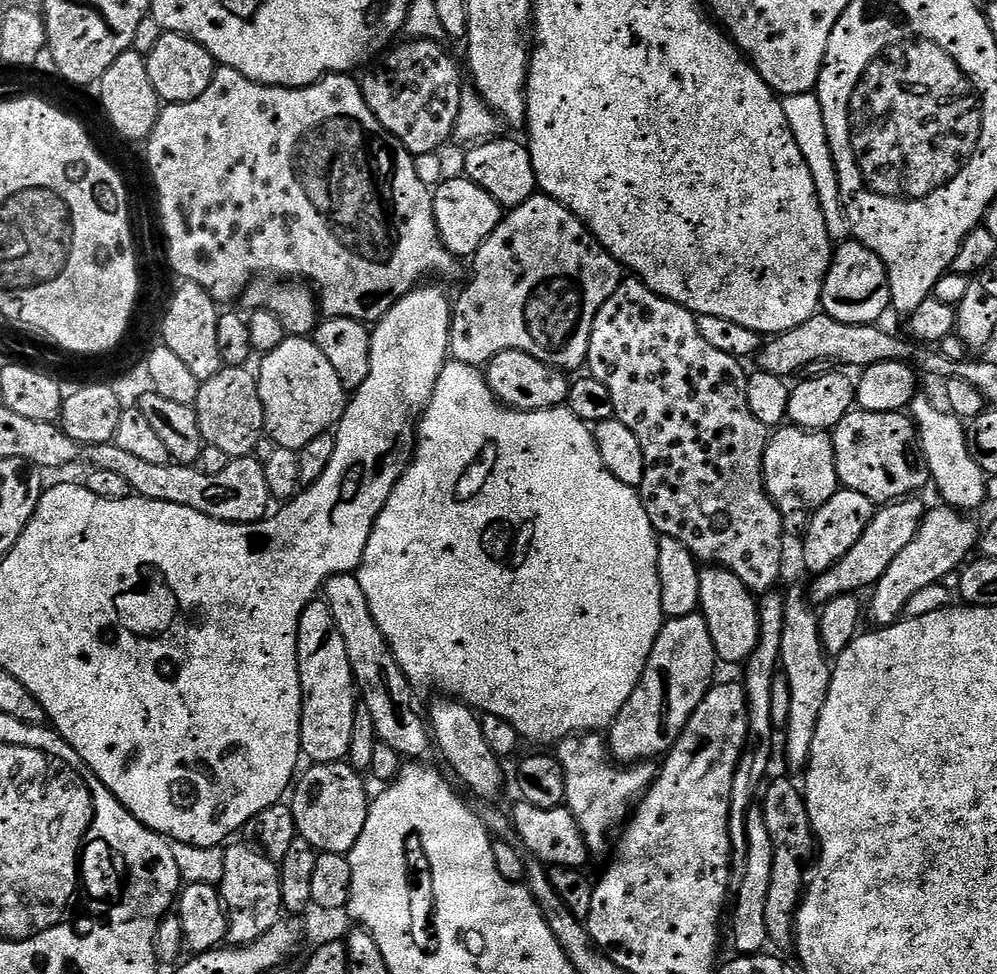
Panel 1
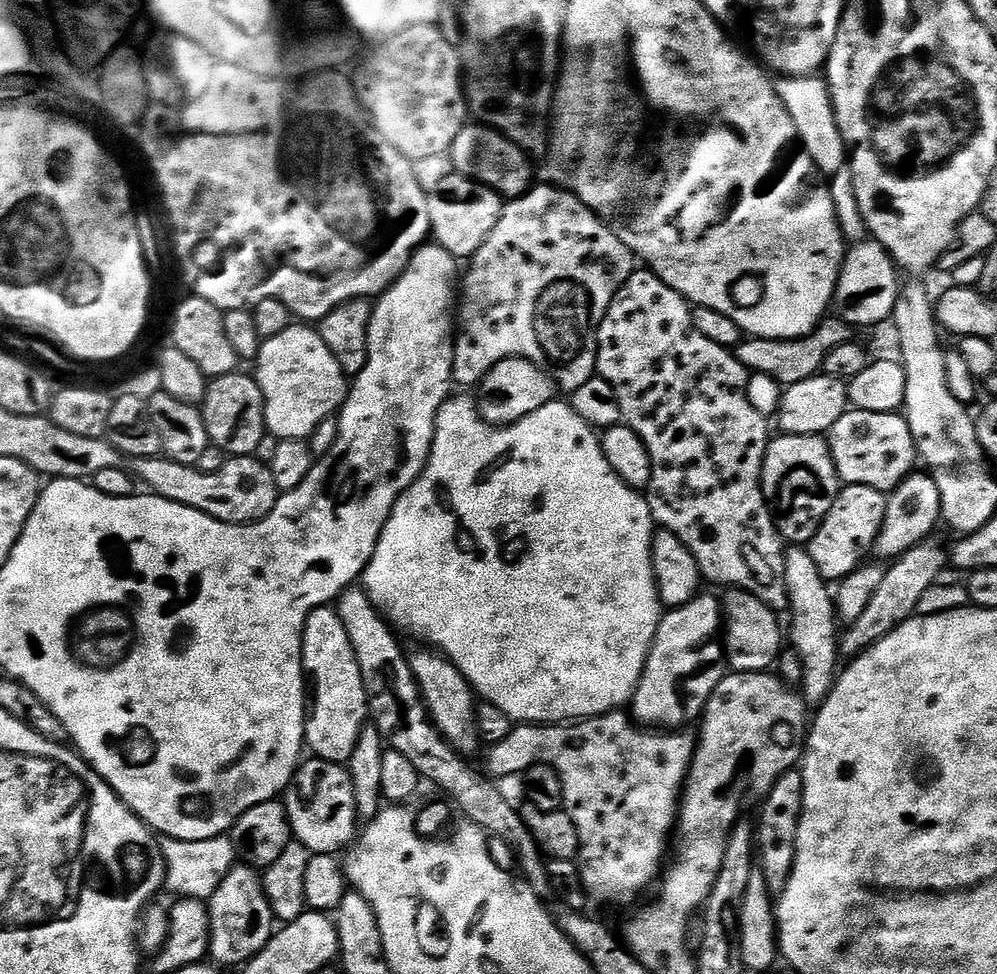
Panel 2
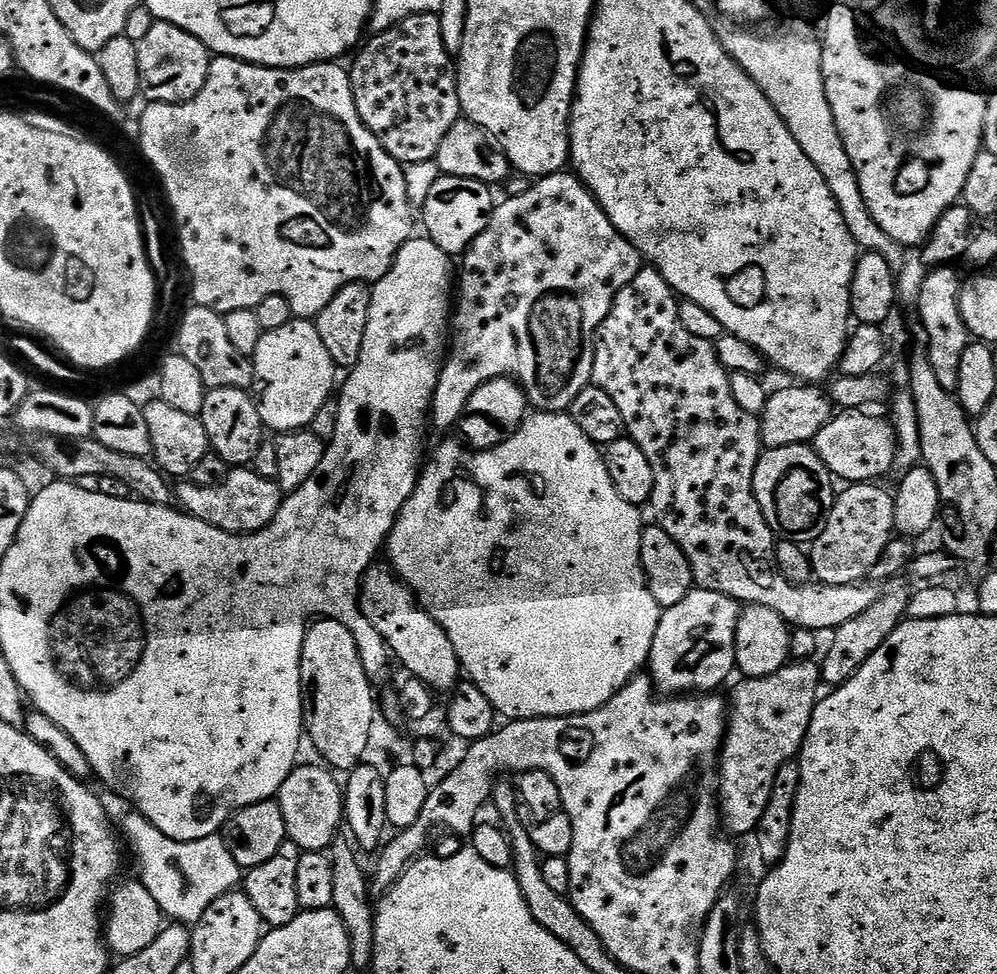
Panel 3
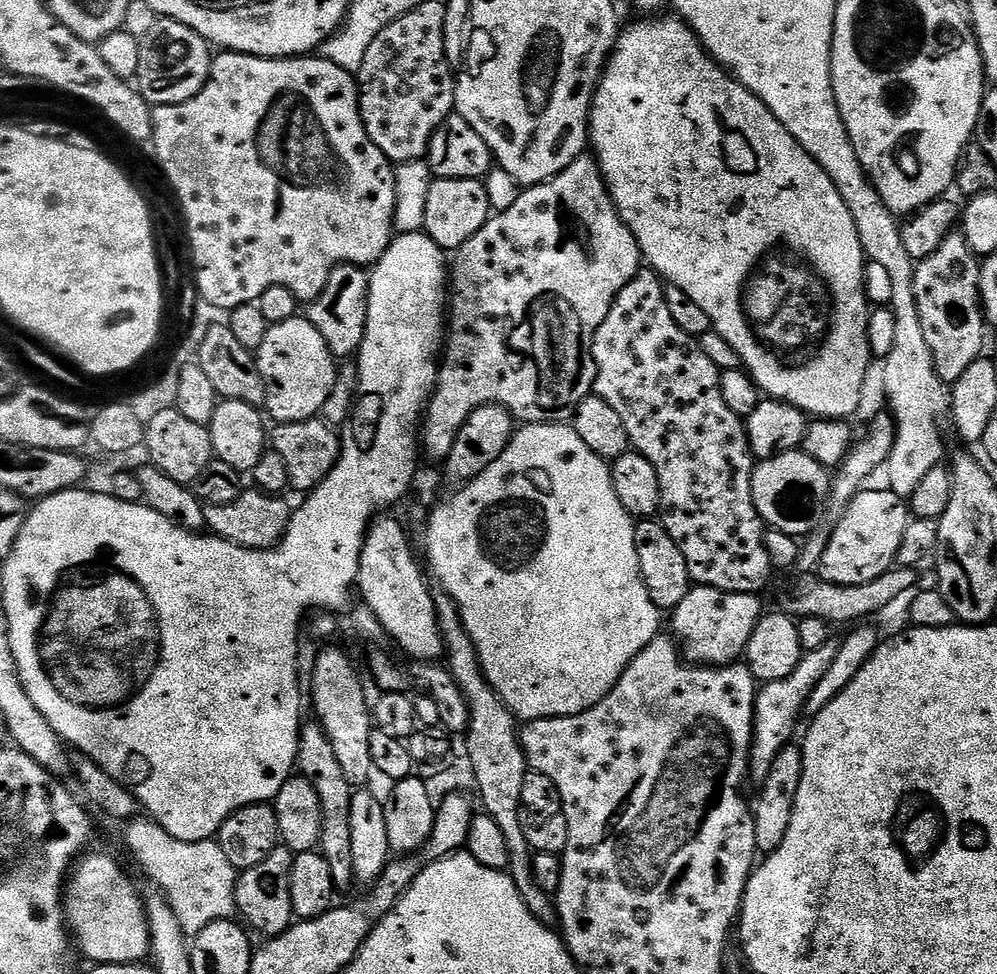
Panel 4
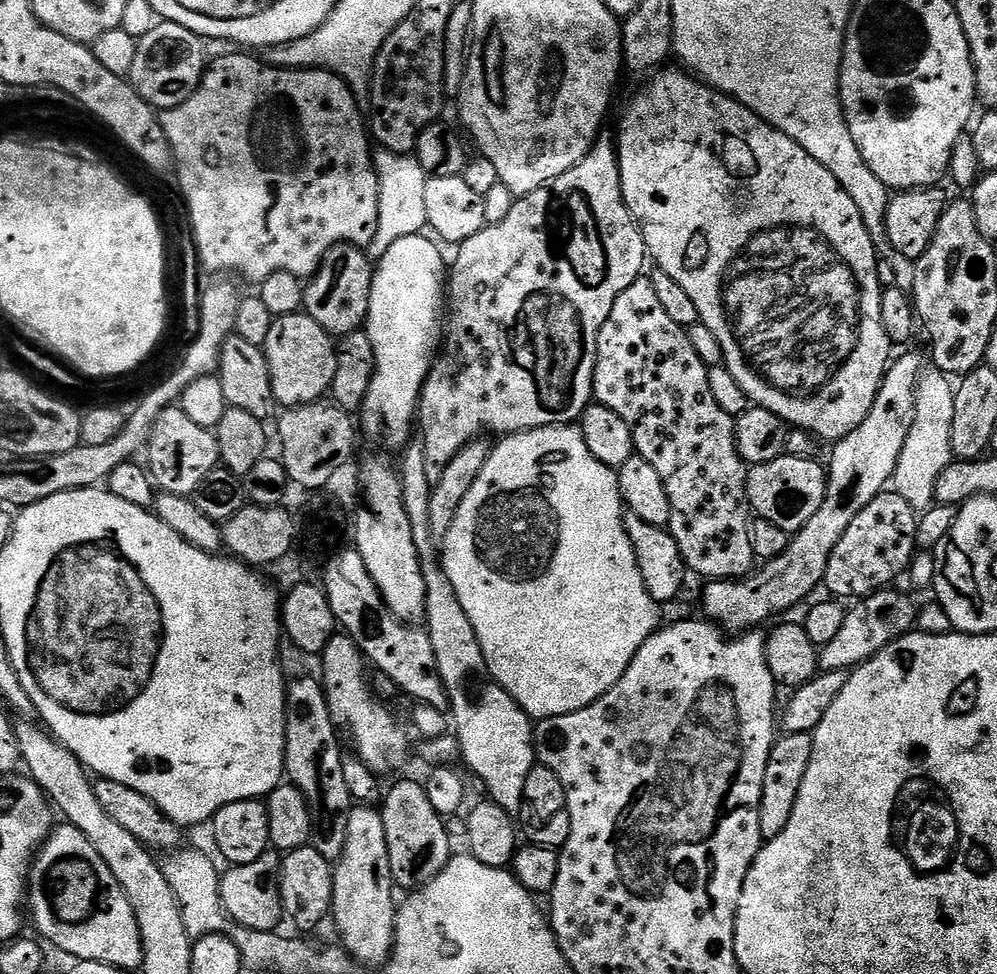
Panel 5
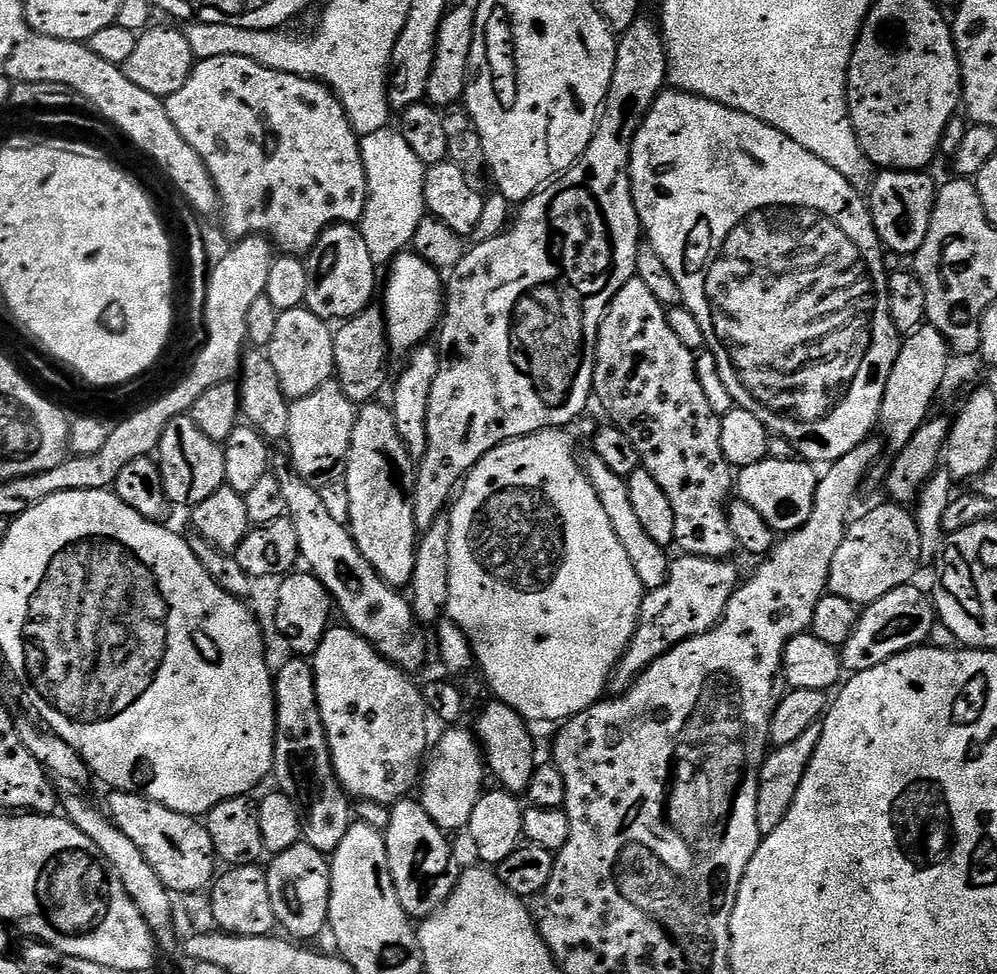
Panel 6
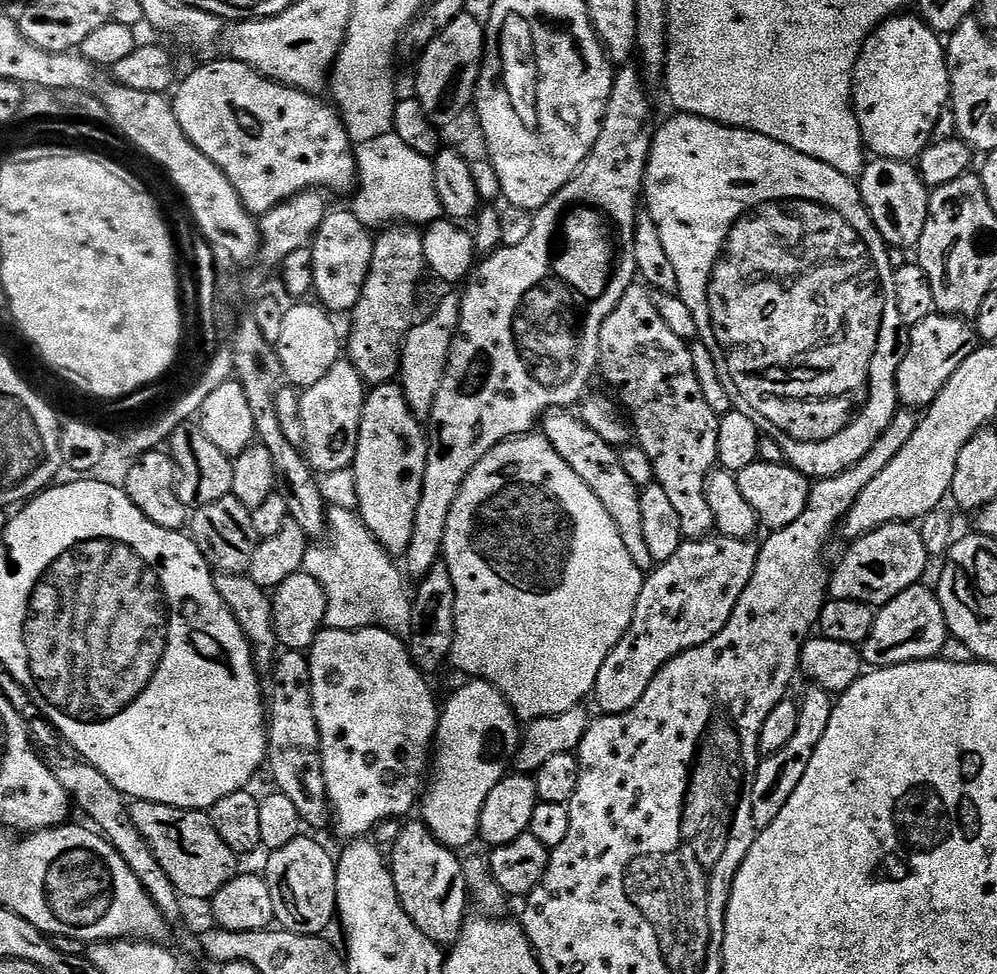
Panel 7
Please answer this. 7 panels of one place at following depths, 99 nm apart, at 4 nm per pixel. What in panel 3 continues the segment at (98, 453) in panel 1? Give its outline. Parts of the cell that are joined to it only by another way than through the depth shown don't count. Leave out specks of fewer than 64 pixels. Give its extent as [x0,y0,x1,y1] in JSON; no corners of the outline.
[174,466,285,534]

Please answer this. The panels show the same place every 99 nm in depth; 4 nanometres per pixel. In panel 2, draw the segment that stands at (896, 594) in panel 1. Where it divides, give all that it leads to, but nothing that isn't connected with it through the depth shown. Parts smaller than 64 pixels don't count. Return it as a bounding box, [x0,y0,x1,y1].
[838,542,941,658]

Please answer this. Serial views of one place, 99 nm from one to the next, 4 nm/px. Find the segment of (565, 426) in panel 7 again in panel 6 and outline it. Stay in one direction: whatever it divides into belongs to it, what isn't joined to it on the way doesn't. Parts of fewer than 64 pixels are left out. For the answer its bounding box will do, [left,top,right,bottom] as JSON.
[582,454,670,590]

